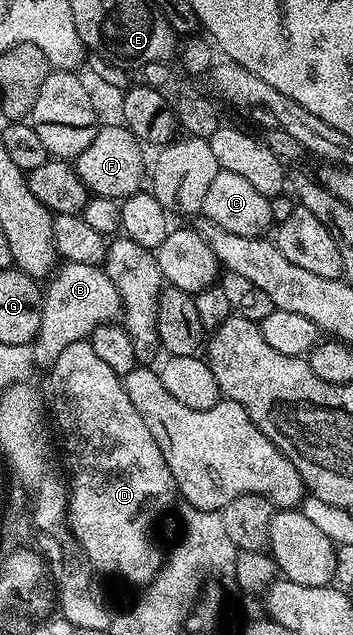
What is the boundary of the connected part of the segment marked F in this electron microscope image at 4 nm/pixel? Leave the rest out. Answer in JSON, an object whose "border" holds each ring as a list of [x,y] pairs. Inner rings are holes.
{"border":[[[123,123],[117,125],[101,124],[97,128],[90,147],[74,159],[74,168],[82,183],[93,197],[114,197],[123,199],[141,192],[146,181],[146,161],[144,165],[145,146],[128,130]]]}

